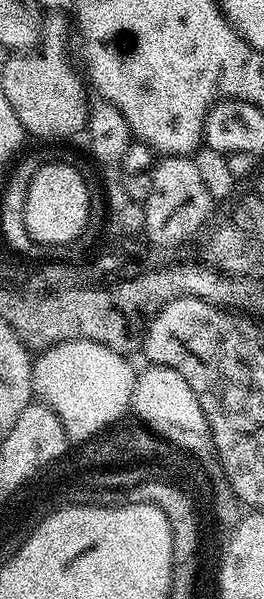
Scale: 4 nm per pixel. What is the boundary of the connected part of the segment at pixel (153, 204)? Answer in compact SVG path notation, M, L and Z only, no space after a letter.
M166 156L155 161L151 169L150 198L143 201L145 224L142 232L147 243L172 250L188 240L208 220L214 201L198 175L198 166L188 156Z

